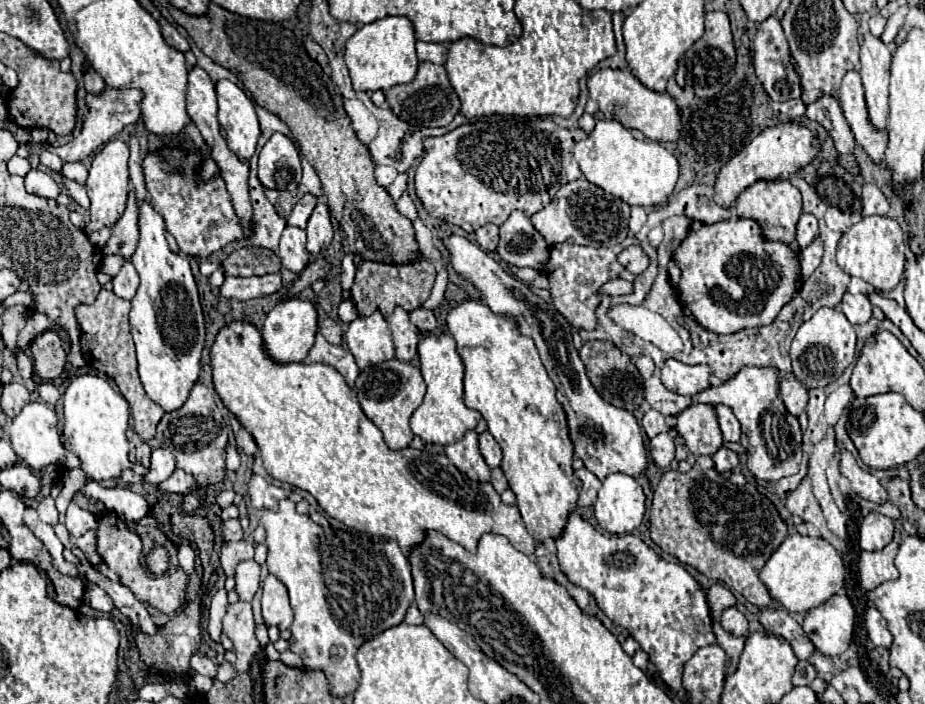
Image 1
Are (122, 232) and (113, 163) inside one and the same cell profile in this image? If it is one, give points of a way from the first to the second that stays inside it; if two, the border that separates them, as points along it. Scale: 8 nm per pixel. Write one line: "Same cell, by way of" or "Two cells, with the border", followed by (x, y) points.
Two cells, with the border (112, 227), (125, 211), (128, 193), (131, 188)

